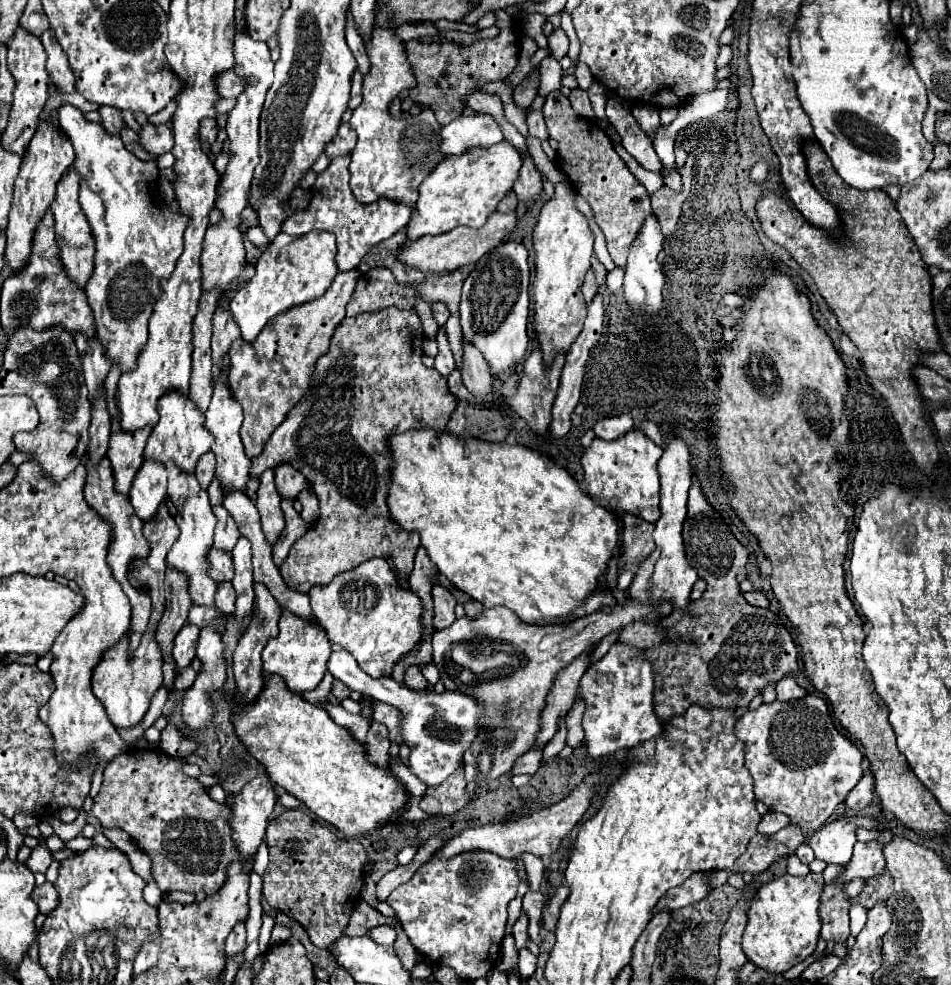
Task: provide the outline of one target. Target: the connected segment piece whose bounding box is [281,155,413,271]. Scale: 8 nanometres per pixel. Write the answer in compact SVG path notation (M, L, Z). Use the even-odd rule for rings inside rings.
M341 155L331 159L331 165L317 175L317 181L313 185L313 197L307 209L287 217L281 227L281 231L287 235L305 235L315 229L333 233L337 237L337 271L355 269L361 257L373 245L389 239L399 229L403 229L413 213L413 209L407 207L405 203L395 203L391 199L377 199L371 205L359 203L349 187L349 163L351 155Z

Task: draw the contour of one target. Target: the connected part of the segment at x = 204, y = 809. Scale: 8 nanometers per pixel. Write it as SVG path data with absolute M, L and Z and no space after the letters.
M135 749L115 757L105 769L103 785L95 797L91 813L101 821L103 827L119 827L127 831L135 845L151 857L153 877L163 893L203 891L211 895L225 883L229 863L239 859L239 853L231 839L229 807L215 803L207 795L207 789L197 779L187 777L181 771L181 763L165 755L161 749Z

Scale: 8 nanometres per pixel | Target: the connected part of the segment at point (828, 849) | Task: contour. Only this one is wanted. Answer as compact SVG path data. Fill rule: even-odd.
M851 815L845 819L831 821L823 825L809 839L809 847L815 851L815 859L825 863L845 865L851 861L853 845L857 843L857 829L889 829L889 823L877 821L869 815Z

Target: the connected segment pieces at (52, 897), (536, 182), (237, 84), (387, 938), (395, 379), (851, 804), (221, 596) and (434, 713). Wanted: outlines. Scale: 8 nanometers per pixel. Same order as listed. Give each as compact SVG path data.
M47 881L43 885L39 885L39 887L35 887L31 897L39 905L39 913L43 913L43 915L51 913L55 909L55 905L59 905L59 895L57 895L55 887L51 883L47 883Z
M523 153L521 157L523 157L523 165L519 169L519 179L515 181L513 191L521 201L529 201L541 191L541 173L537 171L531 155Z
M233 69L221 73L217 81L219 81L219 95L225 97L225 99L235 99L235 97L241 95L243 89L245 89L243 79L239 79L239 75L235 75Z
M379 925L367 931L367 935L379 945L393 945L397 939L397 931L391 925Z
M391 307L379 313L359 313L355 317L345 317L331 337L329 351L319 357L305 397L287 413L285 421L265 443L263 451L251 459L253 477L261 477L263 471L275 469L279 463L291 463L305 475L321 505L317 521L291 547L289 557L281 565L281 575L287 587L299 593L309 593L317 581L331 581L335 575L351 571L373 557L389 557L403 577L409 577L413 571L413 559L419 549L419 535L401 531L401 527L395 527L395 523L389 519L389 437L415 429L419 421L441 433L445 431L449 415L457 407L457 397L449 391L447 379L421 363L423 339L425 335L415 311L401 311Z
M867 771L863 775L863 779L855 785L855 791L851 791L851 795L847 795L845 805L851 811L861 811L865 809L873 799L873 775Z
M229 581L217 585L215 607L219 607L227 615L233 615L235 613L235 599L237 599L237 595L235 595L235 589L233 589L233 585Z
M333 651L327 661L327 673L331 673L333 679L345 683L351 691L365 693L399 709L399 717L403 723L401 733L405 737L405 743L413 747L409 769L429 787L441 785L457 767L461 767L461 757L465 749L469 749L469 743L475 739L475 733L485 719L483 707L473 697L453 691L435 693L433 689L411 691L405 685L395 683L393 679L373 679L357 667L357 661L349 651Z

